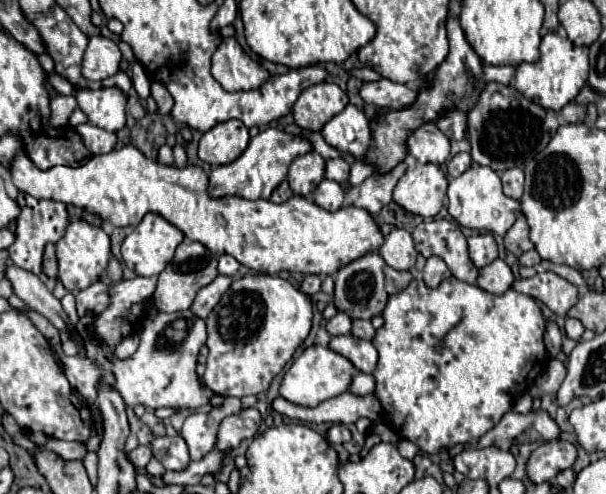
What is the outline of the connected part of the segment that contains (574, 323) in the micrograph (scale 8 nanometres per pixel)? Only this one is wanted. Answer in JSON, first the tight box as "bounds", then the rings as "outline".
{"bounds":[565,317,583,339],"outline":[[[567,317],[567,323],[565,323],[565,333],[567,333],[567,337],[569,339],[581,339],[581,335],[583,335],[583,325],[581,325],[581,321],[579,319],[573,319],[573,317]]]}

